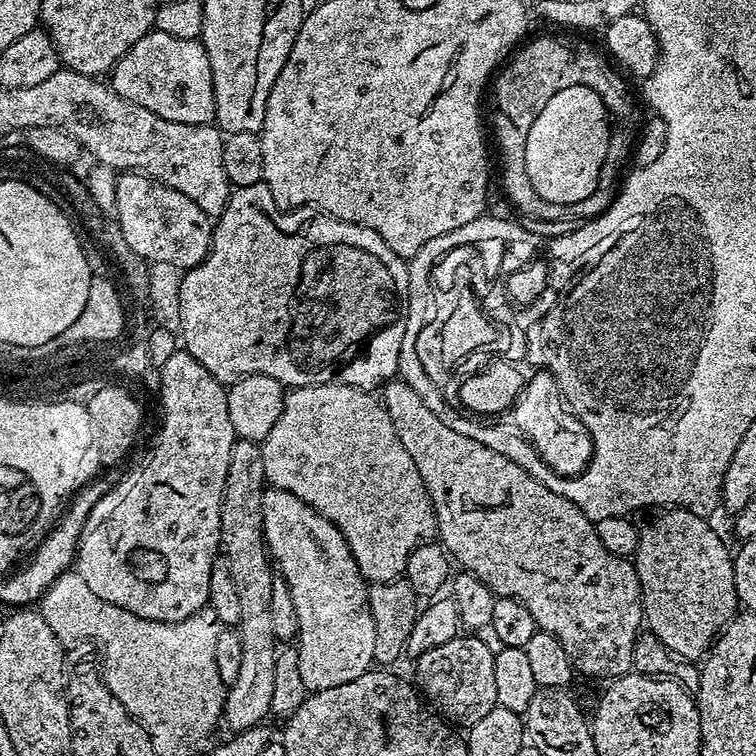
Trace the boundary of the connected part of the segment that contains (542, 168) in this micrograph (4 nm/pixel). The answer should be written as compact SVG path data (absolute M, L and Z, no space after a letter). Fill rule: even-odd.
M570 86L566 90L558 90L540 108L538 118L534 118L534 126L530 126L530 134L526 138L526 174L534 186L534 190L542 200L555 204L573 204L588 200L590 194L598 186L600 171L604 168L604 159L610 151L610 117L608 107L596 93L595 88L586 86Z

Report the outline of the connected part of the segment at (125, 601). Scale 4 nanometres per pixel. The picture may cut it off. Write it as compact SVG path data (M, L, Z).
M177 350L170 354L159 372L158 393L164 421L160 424L156 449L141 472L125 475L98 506L90 510L74 568L98 598L130 610L130 614L138 614L138 618L173 624L208 607L210 572L222 552L220 515L226 470L230 470L230 450L238 437L230 422L225 385L219 384L198 358Z

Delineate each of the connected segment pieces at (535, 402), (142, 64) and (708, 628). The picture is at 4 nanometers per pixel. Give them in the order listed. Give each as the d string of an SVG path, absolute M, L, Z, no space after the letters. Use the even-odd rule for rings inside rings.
M534 362L524 370L524 394L518 402L516 424L526 430L522 441L534 454L538 454L539 467L546 476L557 476L557 479L568 483L582 478L593 454L593 435L589 420L582 409L571 405L560 392L558 382L547 366Z
M148 32L113 66L110 87L122 98L170 122L211 125L216 118L210 58L199 40Z
M667 506L661 507L659 510L653 511L652 516L645 524L639 525L640 541L638 542L638 550L634 557L636 565L636 573L640 579L640 592L644 595L644 619L646 621L647 631L650 631L660 639L666 646L670 646L670 650L674 650L674 654L678 654L682 658L696 662L701 659L711 648L713 640L720 635L726 625L731 622L733 616L738 612L738 601L736 599L736 587L734 586L734 570L732 562L734 559L733 553L728 552L728 548L724 545L724 540L707 524L707 519L704 516L699 516L690 511L689 508L670 508Z

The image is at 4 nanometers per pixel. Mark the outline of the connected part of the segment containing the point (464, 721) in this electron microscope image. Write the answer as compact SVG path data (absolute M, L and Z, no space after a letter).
M464 634L444 642L416 658L421 691L435 711L453 725L469 728L497 707L495 693L495 651L472 634Z

